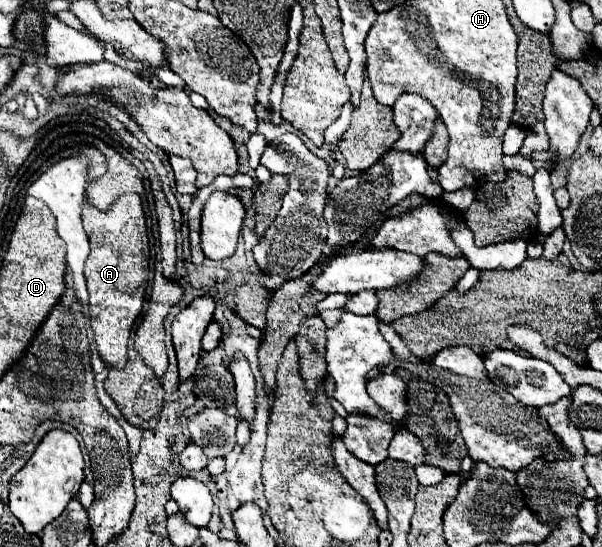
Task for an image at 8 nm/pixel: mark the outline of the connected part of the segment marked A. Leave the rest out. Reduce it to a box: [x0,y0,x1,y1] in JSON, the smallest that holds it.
[84,193,148,367]

